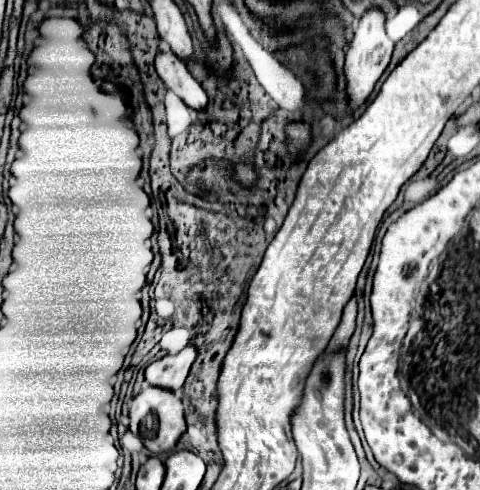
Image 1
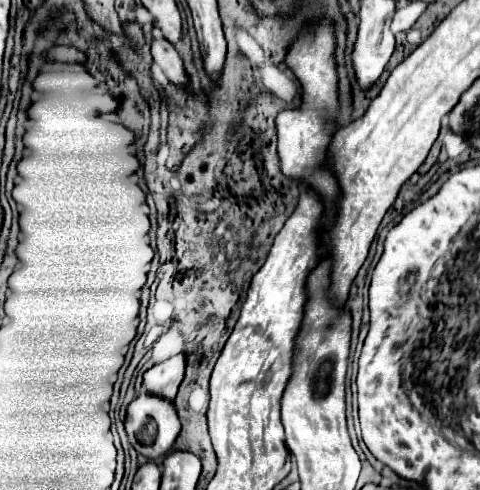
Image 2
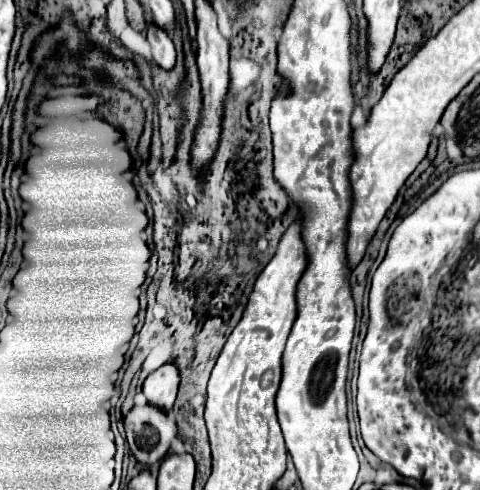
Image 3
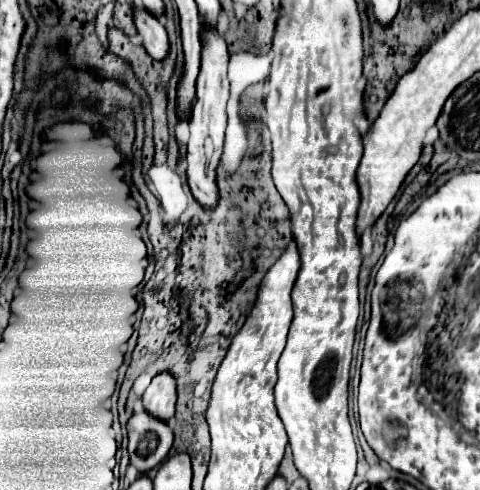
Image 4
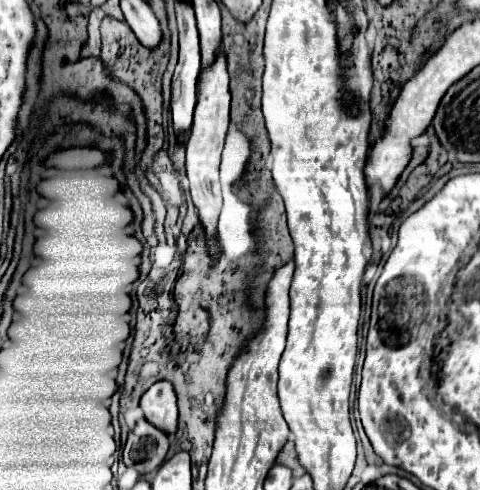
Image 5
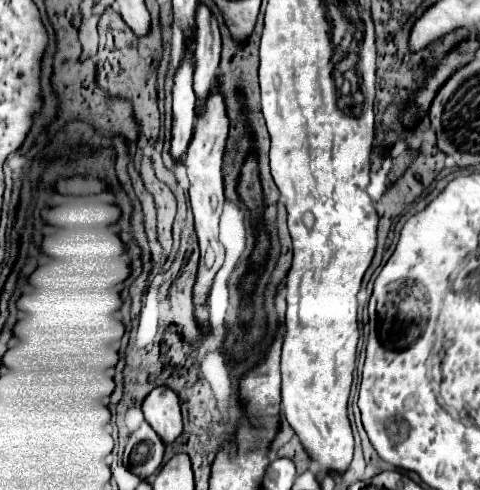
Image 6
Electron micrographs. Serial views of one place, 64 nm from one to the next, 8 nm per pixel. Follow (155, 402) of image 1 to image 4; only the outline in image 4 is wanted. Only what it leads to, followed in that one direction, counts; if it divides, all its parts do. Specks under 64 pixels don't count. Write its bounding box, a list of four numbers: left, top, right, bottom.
[126,410,174,472]

